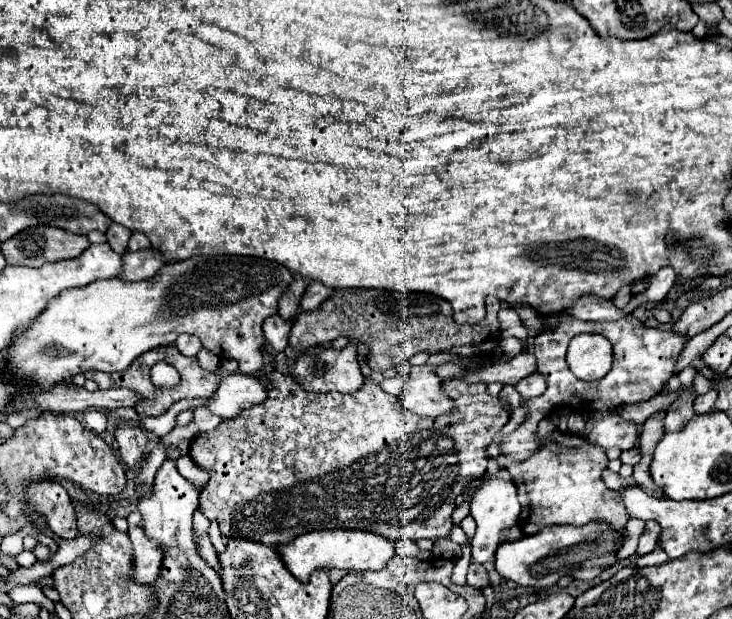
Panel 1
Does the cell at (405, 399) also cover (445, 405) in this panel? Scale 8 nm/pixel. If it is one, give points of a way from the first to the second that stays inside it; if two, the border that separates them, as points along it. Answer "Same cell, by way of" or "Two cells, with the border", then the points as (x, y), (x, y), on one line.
Same cell, by way of (428, 404)

